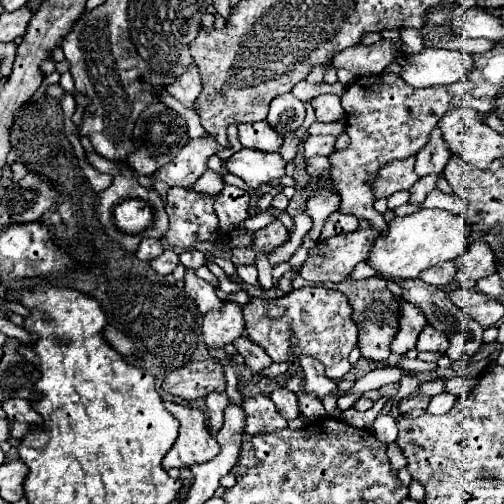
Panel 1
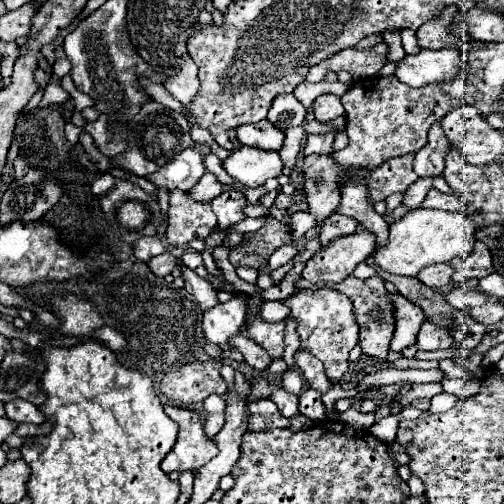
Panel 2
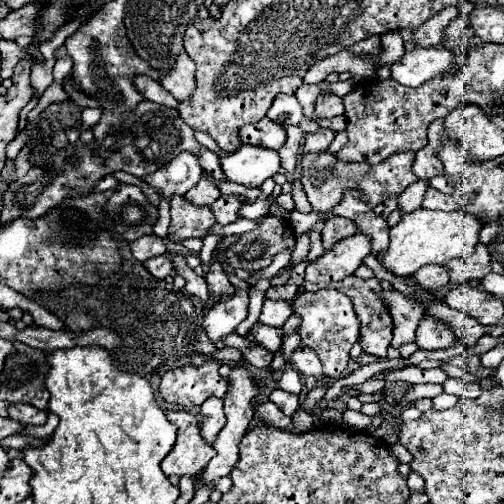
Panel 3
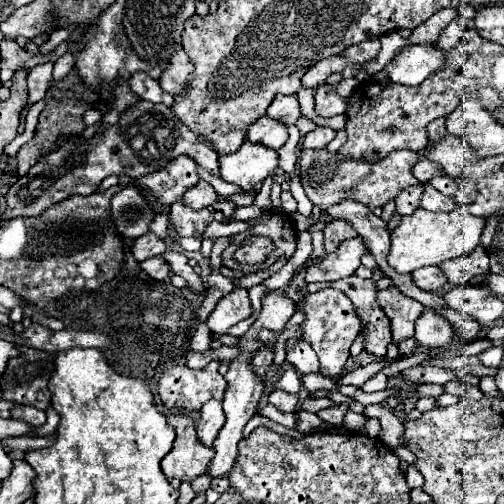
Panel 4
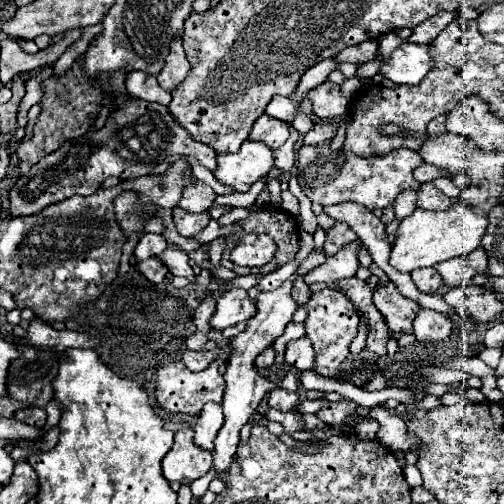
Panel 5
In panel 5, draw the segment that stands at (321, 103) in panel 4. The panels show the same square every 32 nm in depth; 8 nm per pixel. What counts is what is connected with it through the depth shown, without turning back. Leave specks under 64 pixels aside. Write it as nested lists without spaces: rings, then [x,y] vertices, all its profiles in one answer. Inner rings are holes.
[[[324,82],[310,92],[314,114],[320,118],[344,116],[348,112],[348,100],[338,92],[340,86],[332,82]]]

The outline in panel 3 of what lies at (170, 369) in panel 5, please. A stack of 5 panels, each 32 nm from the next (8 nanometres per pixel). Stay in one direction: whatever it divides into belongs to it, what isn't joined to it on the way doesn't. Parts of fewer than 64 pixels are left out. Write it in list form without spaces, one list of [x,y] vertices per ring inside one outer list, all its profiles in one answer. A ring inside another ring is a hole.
[[[210,360],[202,366],[182,366],[168,370],[160,380],[160,396],[170,404],[184,406],[190,410],[192,406],[200,406],[208,396],[224,398],[228,390],[228,382],[218,374],[220,362]]]

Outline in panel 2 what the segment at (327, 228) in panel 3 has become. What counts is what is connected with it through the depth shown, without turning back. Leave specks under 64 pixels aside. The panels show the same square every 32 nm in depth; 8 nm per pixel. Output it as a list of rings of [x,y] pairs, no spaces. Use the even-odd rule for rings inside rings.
[[[334,212],[322,226],[322,232],[320,232],[320,242],[322,244],[328,244],[332,238],[338,238],[338,236],[346,236],[346,234],[352,234],[358,230],[358,224],[356,220],[352,220],[350,216],[340,216],[338,212]]]

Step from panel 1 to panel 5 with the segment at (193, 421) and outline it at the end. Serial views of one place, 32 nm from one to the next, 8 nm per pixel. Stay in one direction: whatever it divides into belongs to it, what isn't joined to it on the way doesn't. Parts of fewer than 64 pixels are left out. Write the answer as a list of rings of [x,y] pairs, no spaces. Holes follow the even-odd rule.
[[[170,420],[170,426],[176,428],[176,436],[172,450],[162,460],[164,476],[168,482],[178,480],[180,484],[190,484],[212,468],[212,452],[196,448],[192,440],[192,426],[188,422]]]

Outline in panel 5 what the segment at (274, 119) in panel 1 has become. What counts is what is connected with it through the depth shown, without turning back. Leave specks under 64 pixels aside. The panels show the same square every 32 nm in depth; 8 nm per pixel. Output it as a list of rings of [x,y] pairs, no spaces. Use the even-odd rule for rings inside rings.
[[[274,96],[270,100],[270,104],[266,106],[266,114],[268,116],[278,118],[282,122],[290,122],[290,124],[292,124],[296,112],[298,112],[296,104],[292,104],[292,98],[288,98],[288,96]]]

